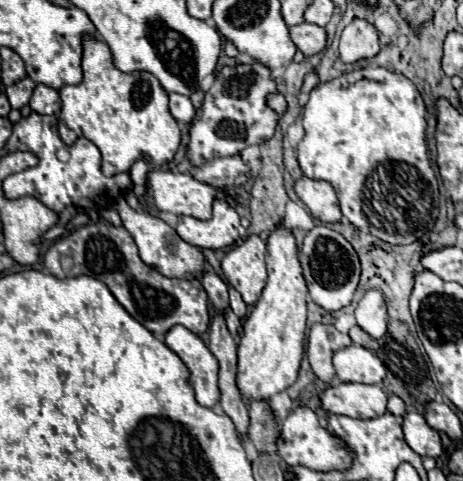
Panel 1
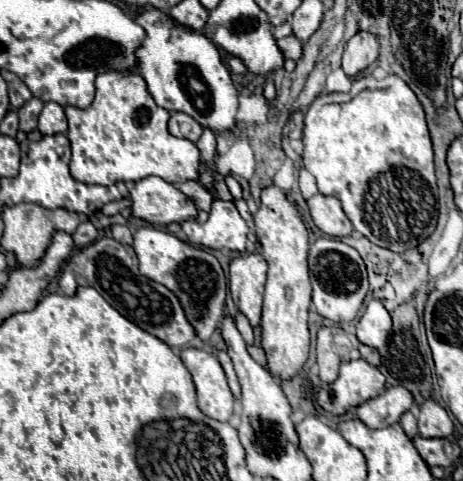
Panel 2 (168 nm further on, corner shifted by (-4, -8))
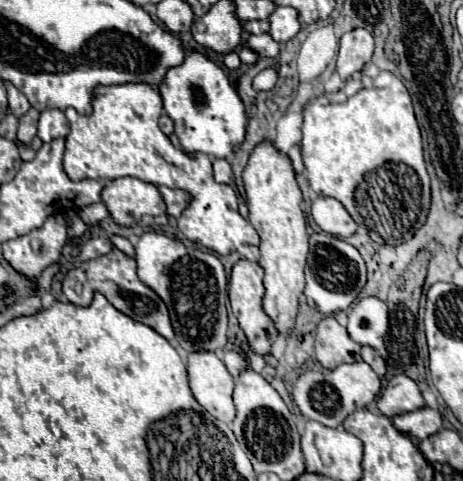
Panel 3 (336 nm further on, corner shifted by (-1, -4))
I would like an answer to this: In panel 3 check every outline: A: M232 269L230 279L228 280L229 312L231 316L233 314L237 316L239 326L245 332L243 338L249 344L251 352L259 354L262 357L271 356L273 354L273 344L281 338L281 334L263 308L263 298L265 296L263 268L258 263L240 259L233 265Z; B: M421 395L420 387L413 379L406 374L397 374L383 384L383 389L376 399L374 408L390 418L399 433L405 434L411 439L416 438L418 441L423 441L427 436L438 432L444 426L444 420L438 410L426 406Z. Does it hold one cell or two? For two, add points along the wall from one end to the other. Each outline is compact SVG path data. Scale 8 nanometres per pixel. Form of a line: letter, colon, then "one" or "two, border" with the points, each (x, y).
A: one
B: two, border (425, 405), (412, 411), (393, 415), (390, 418)

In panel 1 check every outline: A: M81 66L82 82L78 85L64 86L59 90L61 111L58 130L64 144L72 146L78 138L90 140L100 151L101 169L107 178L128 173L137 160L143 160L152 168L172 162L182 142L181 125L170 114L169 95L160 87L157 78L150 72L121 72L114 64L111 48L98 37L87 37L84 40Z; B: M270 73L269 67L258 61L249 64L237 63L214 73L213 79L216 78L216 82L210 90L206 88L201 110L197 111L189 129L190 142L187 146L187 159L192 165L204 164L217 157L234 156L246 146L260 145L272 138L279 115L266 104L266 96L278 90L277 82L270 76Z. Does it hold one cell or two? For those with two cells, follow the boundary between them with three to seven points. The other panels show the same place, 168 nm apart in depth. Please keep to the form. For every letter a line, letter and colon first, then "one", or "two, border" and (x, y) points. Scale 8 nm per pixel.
A: one
B: one

